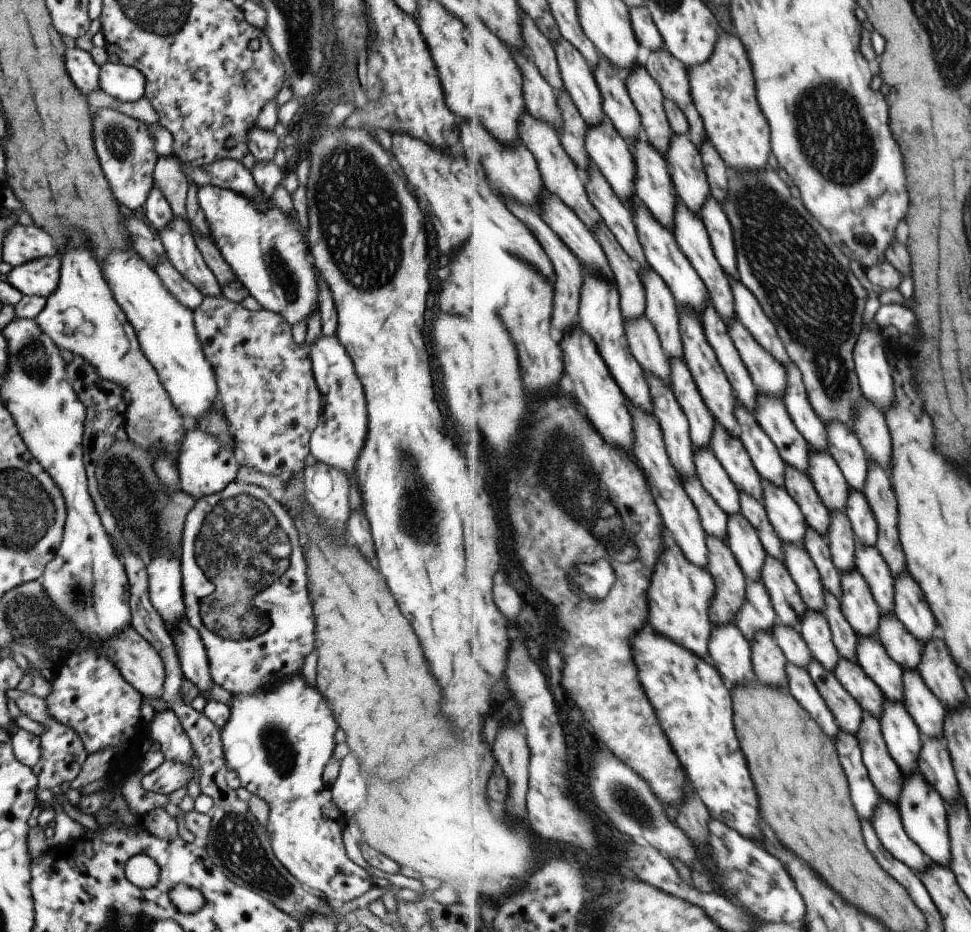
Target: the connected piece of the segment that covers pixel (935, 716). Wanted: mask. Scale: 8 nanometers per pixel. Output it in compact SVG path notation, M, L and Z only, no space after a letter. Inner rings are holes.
M904 668L904 703L914 716L923 738L944 736L948 709L927 686L918 669Z

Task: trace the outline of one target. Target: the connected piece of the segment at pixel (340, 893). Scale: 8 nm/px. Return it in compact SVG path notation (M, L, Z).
M293 673L292 677L287 677L280 684L273 685L272 688L265 689L264 693L253 693L245 694L239 693L236 695L231 695L231 701L228 703L229 716L225 721L225 724L220 730L220 743L223 751L223 758L227 767L227 771L233 771L240 780L240 786L245 787L251 795L259 797L267 803L269 808L267 822L265 824L266 834L270 840L270 847L273 854L277 857L277 860L307 889L313 892L317 891L323 893L325 900L335 903L337 905L347 902L347 900L353 900L361 894L365 894L369 888L372 887L372 883L369 881L370 876L367 872L360 866L357 866L354 862L349 860L346 855L343 841L342 841L342 830L339 826L339 814L340 810L332 803L330 789L327 784L323 783L321 779L321 771L323 766L327 764L331 754L333 752L333 734L337 730L335 726L335 720L333 720L333 715L328 702L319 694L319 691L315 686L308 685L305 683L301 674Z

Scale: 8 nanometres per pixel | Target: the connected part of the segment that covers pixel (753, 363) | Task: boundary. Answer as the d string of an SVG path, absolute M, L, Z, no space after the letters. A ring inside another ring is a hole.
M736 314L728 329L759 391L771 396L783 397L788 376L782 362L757 342L753 333L737 318Z

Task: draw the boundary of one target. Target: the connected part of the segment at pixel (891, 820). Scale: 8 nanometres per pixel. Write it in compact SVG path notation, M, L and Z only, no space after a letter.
M881 799L874 816L873 826L883 843L883 846L895 855L895 858L908 864L917 873L925 872L931 864L929 857L923 852L923 849L909 836L904 825L904 819L901 816L898 803L887 799Z

